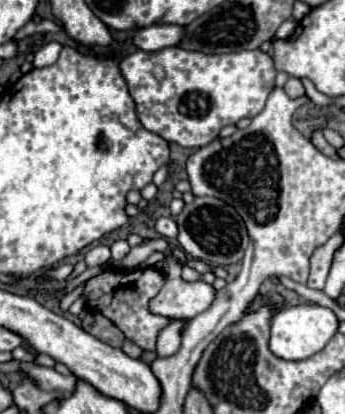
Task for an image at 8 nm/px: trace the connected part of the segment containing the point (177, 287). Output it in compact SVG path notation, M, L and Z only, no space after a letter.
M176 256L166 258L168 282L150 302L150 310L168 318L194 318L214 302L216 290L206 282L184 282L180 276L182 264Z

